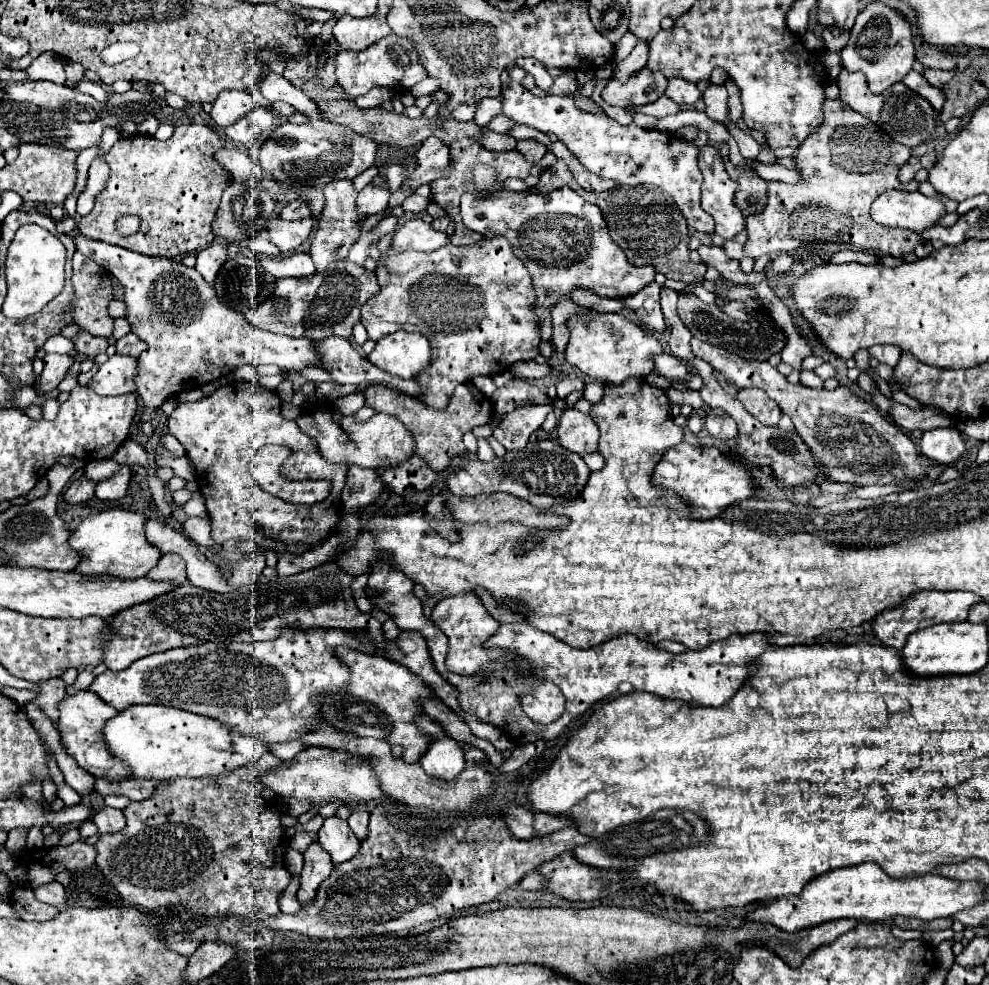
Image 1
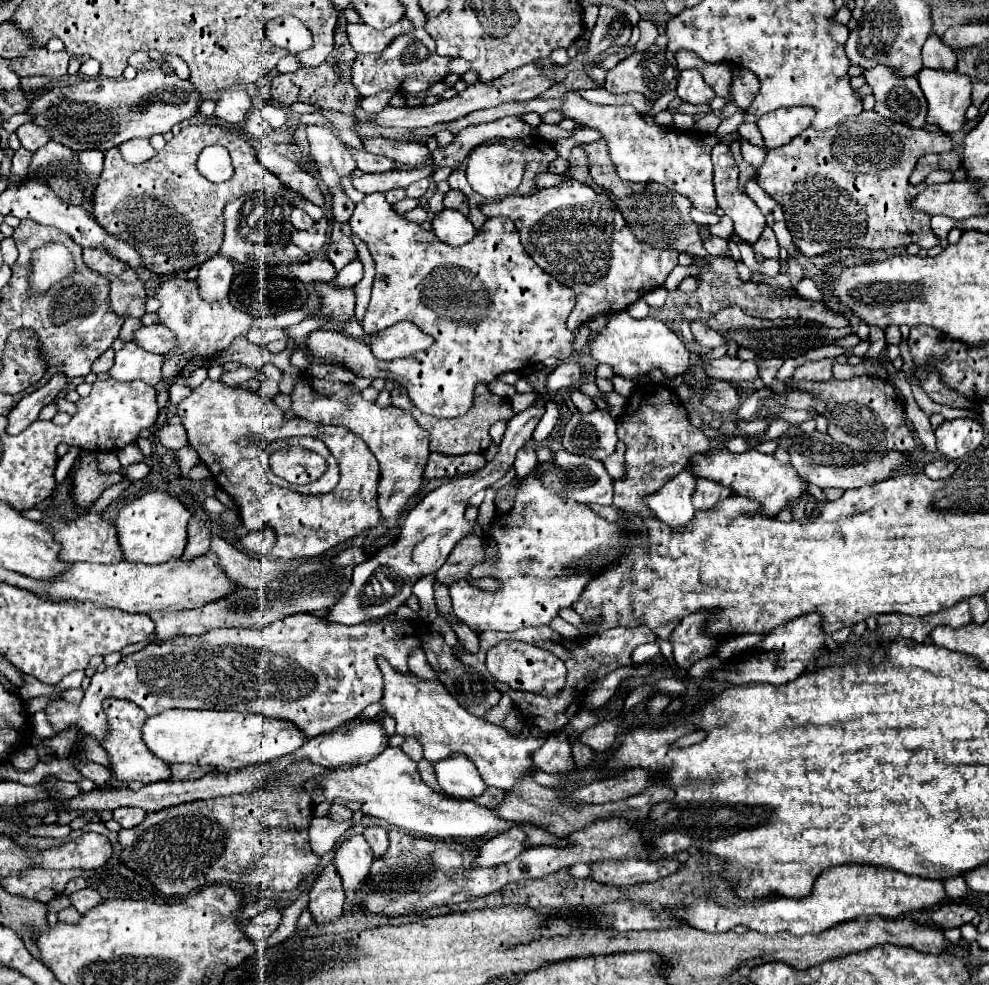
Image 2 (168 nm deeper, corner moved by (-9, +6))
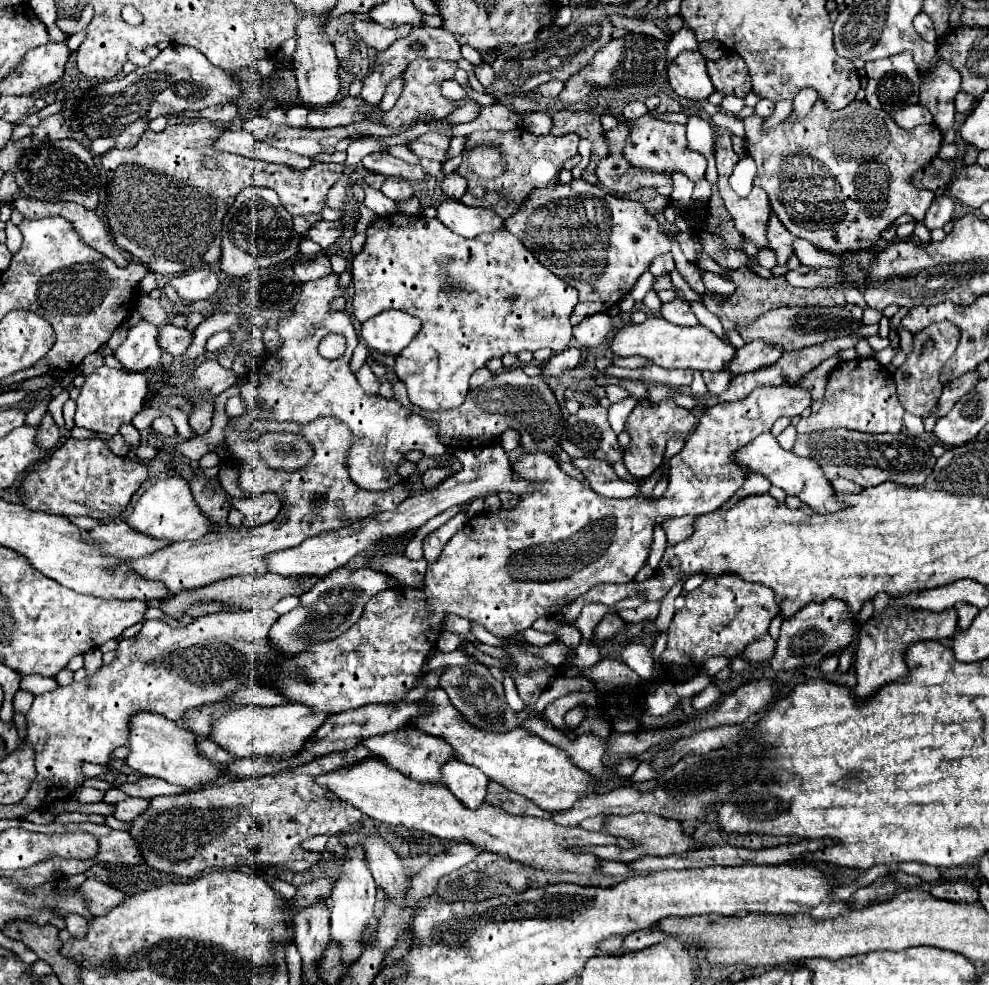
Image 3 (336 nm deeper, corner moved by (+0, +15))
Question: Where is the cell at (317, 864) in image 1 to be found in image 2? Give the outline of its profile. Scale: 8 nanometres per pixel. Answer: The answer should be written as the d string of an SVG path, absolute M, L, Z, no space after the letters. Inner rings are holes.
M327 863L323 871L313 879L309 891L309 909L317 923L341 917L345 905L343 881L333 863Z

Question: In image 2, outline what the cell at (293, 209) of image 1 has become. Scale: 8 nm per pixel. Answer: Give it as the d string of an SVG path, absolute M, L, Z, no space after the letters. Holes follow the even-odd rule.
M293 209L293 213L291 213L291 223L293 223L293 227L295 229L309 229L313 223L315 223L315 219L313 217L309 217L307 213L301 213L301 209Z

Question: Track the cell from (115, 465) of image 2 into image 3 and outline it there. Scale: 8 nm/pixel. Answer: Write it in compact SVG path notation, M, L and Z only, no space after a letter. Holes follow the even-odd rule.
M116 434L116 436L108 438L106 442L108 442L110 450L112 450L114 454L118 454L118 456L128 456L128 454L130 454L130 450L132 450L132 448L126 444L126 440L124 440L120 434Z

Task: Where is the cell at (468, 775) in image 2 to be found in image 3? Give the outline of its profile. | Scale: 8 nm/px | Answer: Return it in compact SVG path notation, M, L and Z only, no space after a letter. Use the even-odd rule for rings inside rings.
M464 762L446 764L446 788L470 810L476 810L478 806L484 804L486 798L486 786L488 786L488 776Z

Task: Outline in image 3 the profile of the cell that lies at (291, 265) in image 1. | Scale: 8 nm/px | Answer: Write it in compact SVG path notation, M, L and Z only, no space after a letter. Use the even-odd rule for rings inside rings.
M318 254L314 260L308 260L308 262L300 262L294 266L294 274L302 280L302 282L308 282L308 280L318 280L322 276L328 276L332 272L330 268L330 260L326 254Z

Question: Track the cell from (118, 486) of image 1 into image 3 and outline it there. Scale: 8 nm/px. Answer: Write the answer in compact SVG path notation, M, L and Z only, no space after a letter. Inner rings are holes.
M68 438L52 456L48 454L28 470L22 486L18 488L18 494L24 506L30 510L52 512L58 516L92 516L104 522L112 522L120 518L132 494L146 478L148 468L140 460L116 456L108 448L106 440Z

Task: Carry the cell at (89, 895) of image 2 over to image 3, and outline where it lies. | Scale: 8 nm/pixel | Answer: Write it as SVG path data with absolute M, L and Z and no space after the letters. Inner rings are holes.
M92 878L80 886L80 892L88 898L88 908L94 916L106 916L110 910L124 904L124 900L128 898L124 892Z

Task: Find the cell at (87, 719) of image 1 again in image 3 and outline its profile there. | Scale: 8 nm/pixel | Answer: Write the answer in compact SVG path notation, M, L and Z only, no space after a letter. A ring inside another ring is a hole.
M150 712L136 714L130 722L128 744L130 744L130 754L126 758L126 764L144 776L162 778L170 784L184 786L186 790L208 788L212 784L218 784L222 778L228 778L222 766L214 764L212 760L208 760L198 752L198 742L194 734L178 726L176 722L166 720L164 716Z

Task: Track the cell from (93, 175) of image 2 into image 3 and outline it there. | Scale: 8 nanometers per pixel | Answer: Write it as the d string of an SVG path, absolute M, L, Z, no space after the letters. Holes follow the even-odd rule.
M98 138L92 142L92 152L94 154L104 154L108 150L112 150L116 146L116 142L112 138Z

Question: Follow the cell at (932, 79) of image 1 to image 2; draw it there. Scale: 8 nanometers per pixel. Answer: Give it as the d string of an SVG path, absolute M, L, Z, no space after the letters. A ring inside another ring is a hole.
M931 35L923 45L923 67L953 71L957 67L957 55L937 35Z

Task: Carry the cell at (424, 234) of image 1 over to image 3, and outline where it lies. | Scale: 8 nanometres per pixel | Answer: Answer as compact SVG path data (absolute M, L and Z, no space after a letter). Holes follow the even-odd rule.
M446 200L438 206L438 220L462 238L474 238L482 232L504 228L504 220L490 208L466 206L460 200Z

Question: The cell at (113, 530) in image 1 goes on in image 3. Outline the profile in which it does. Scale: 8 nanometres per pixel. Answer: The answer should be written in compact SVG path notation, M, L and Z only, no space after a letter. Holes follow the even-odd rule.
M182 476L164 478L164 480L158 480L154 486L150 486L140 496L140 500L134 506L134 512L130 514L130 518L126 522L138 532L144 532L154 538L166 538L172 542L198 540L198 538L206 536L208 532L212 532L210 520L206 518L206 514L202 514L200 506L196 504L196 500L192 496L190 484Z

